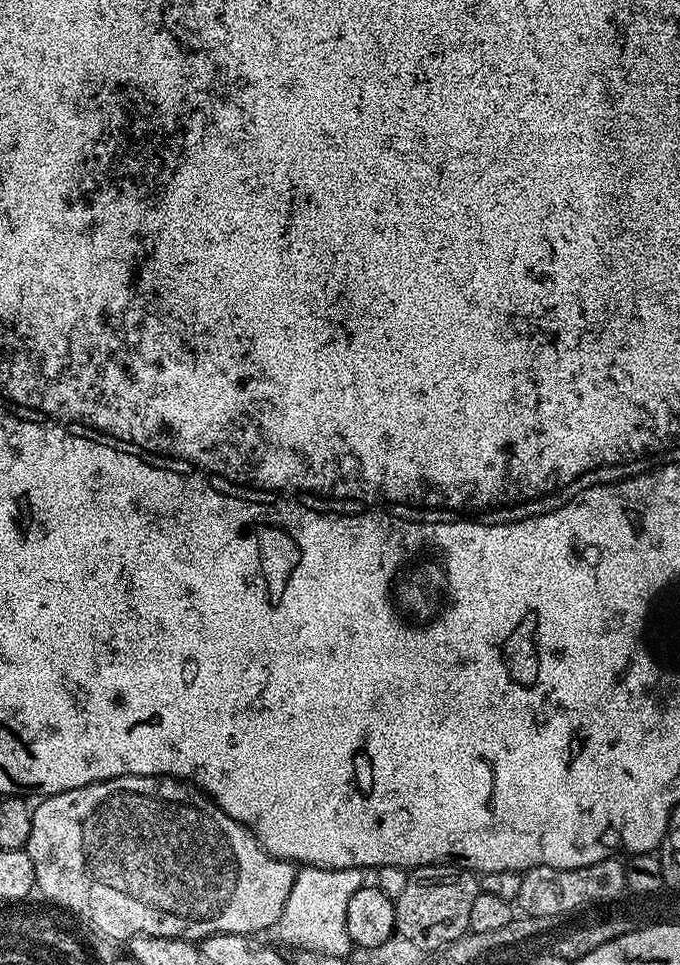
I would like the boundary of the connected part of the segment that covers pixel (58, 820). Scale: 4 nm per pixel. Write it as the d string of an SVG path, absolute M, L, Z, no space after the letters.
M119 776L109 780L99 780L90 786L78 786L78 790L66 790L62 794L45 796L32 810L32 825L28 839L27 853L34 866L36 888L52 904L60 908L69 908L76 916L81 916L93 933L110 941L134 939L136 937L160 937L162 939L199 942L216 932L230 934L264 934L264 931L275 929L282 908L290 898L290 888L294 886L297 865L291 860L278 860L271 856L257 842L255 836L243 828L230 814L226 814L213 800L191 783L177 780L174 776Z

